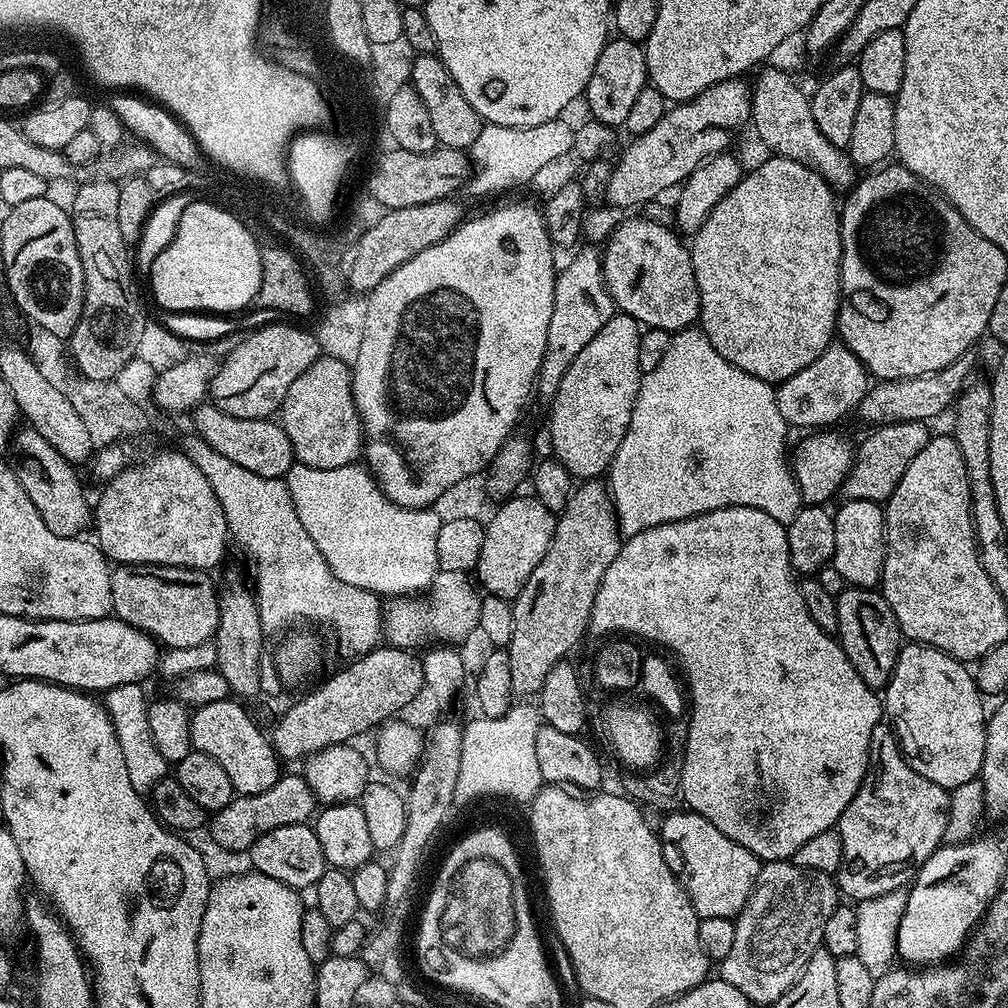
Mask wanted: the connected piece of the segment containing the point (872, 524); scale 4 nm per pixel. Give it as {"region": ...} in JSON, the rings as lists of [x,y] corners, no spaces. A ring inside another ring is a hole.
{"region":[[[844,500],[840,509],[834,512],[834,554],[831,567],[842,574],[845,585],[853,588],[875,589],[884,573],[884,510],[875,500]]]}

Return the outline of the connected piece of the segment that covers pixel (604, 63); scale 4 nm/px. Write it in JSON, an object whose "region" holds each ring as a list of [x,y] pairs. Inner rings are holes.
{"region":[[[609,39],[602,54],[598,54],[598,62],[594,62],[594,74],[590,74],[590,82],[583,95],[592,111],[589,112],[591,119],[609,126],[623,126],[638,94],[642,94],[648,83],[648,67],[643,47],[635,40]]]}

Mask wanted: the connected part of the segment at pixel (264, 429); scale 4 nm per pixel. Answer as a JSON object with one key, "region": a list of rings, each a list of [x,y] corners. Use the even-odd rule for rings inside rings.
{"region":[[[211,402],[197,404],[190,419],[196,427],[195,435],[203,438],[214,451],[262,478],[287,477],[292,465],[297,463],[294,446],[290,444],[290,438],[286,436],[284,427],[275,419],[234,418]]]}

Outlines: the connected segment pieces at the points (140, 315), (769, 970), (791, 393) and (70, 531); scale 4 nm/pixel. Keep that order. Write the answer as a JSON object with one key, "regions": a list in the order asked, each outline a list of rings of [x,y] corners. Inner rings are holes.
{"regions":[[[[86,180],[79,185],[80,189],[76,192],[76,197],[70,203],[70,215],[72,225],[74,226],[74,238],[78,246],[78,258],[82,258],[82,274],[84,275],[84,301],[82,302],[82,314],[78,318],[78,326],[74,326],[72,335],[67,341],[66,348],[70,353],[71,363],[74,365],[75,371],[87,380],[106,380],[115,381],[116,375],[122,366],[130,362],[131,359],[137,357],[139,343],[141,341],[143,328],[150,323],[149,317],[144,317],[144,304],[140,301],[140,292],[136,289],[136,276],[132,273],[134,270],[134,256],[130,251],[130,246],[126,242],[122,242],[122,233],[118,227],[118,194],[120,193],[120,184],[114,180]]],[[[791,859],[767,861],[756,879],[756,889],[750,894],[739,916],[735,917],[734,947],[724,960],[719,961],[719,975],[730,986],[742,990],[753,1005],[775,1005],[776,1000],[796,984],[798,977],[806,970],[806,962],[810,962],[812,955],[823,945],[826,922],[841,900],[837,881],[829,873],[794,866]]],[[[833,342],[806,370],[798,370],[792,378],[775,385],[775,390],[778,410],[782,410],[782,418],[786,418],[793,429],[828,430],[847,412],[855,413],[859,409],[869,387],[868,370],[861,360],[846,345]]],[[[31,426],[17,427],[6,449],[6,459],[12,465],[14,478],[18,478],[18,482],[22,482],[22,490],[26,490],[30,502],[34,502],[34,506],[38,506],[38,514],[42,514],[42,522],[46,522],[49,530],[54,530],[54,534],[59,536],[80,536],[87,524],[89,527],[94,512],[90,507],[90,500],[88,504],[87,494],[84,493],[84,484],[80,481],[79,474],[76,473],[79,471],[69,460],[62,458],[62,454],[58,454],[58,450],[54,450],[54,446],[50,446],[50,442],[46,442],[46,438],[42,438],[42,434],[38,434],[38,430],[34,430]]]]}

